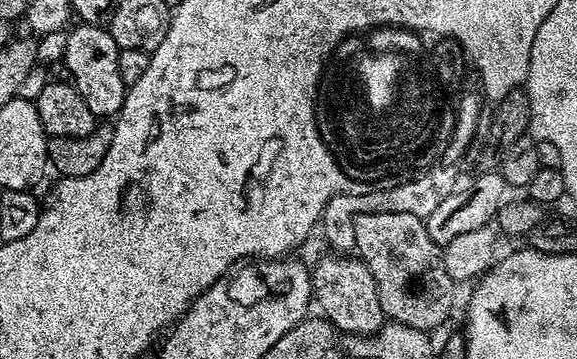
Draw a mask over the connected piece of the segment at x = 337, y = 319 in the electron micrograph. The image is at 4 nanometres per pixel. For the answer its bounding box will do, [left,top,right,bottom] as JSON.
[312,255,384,337]

